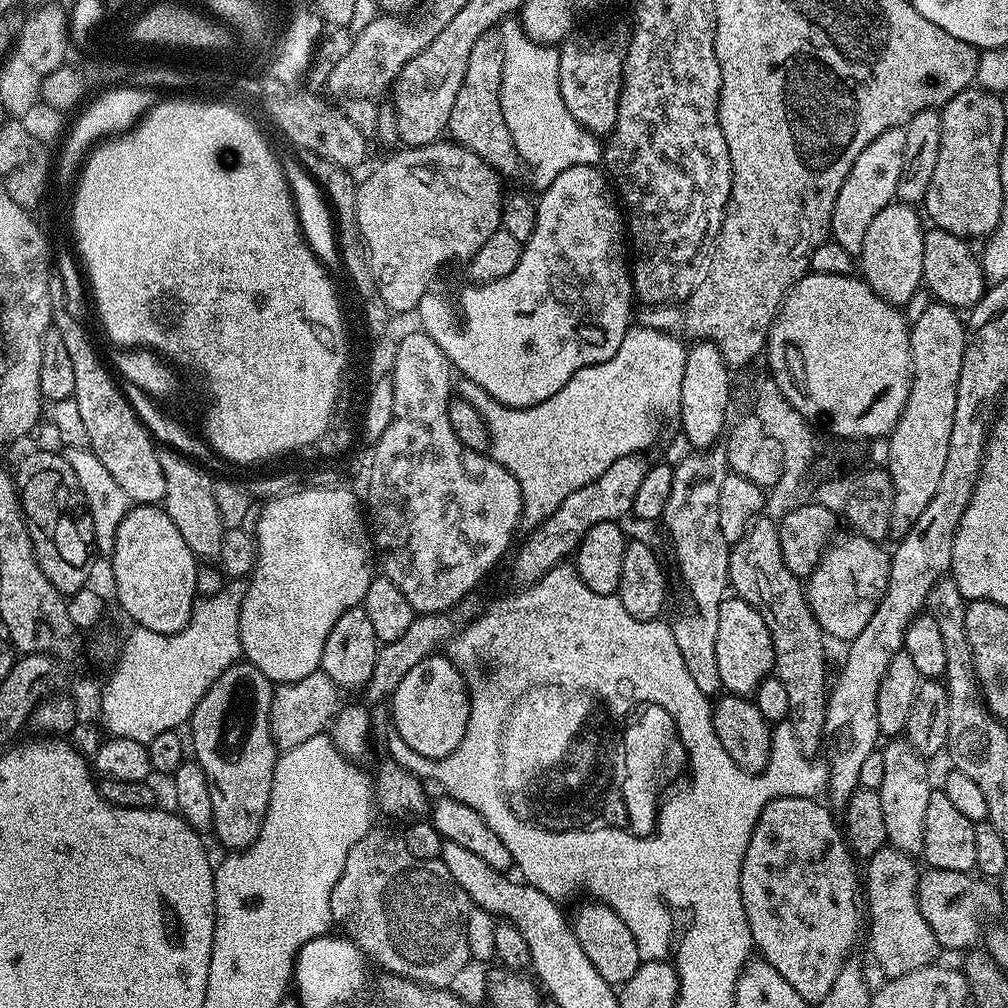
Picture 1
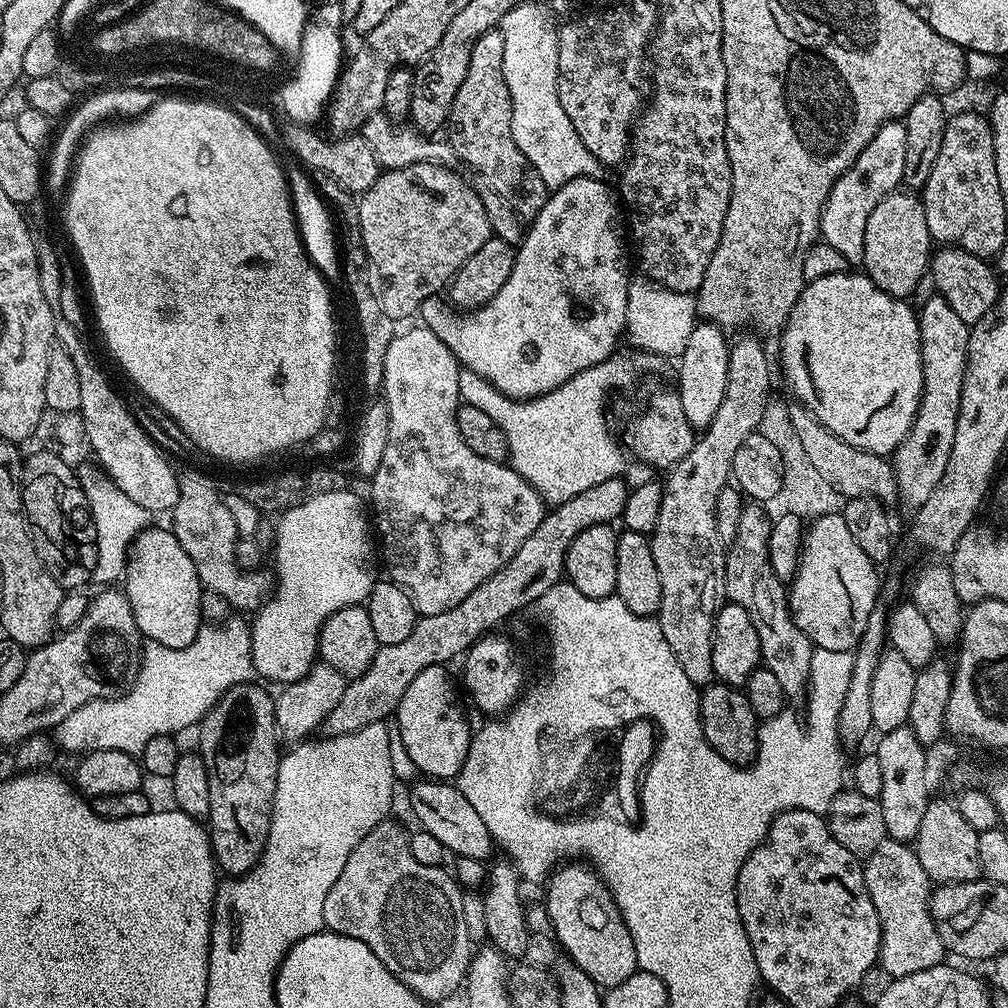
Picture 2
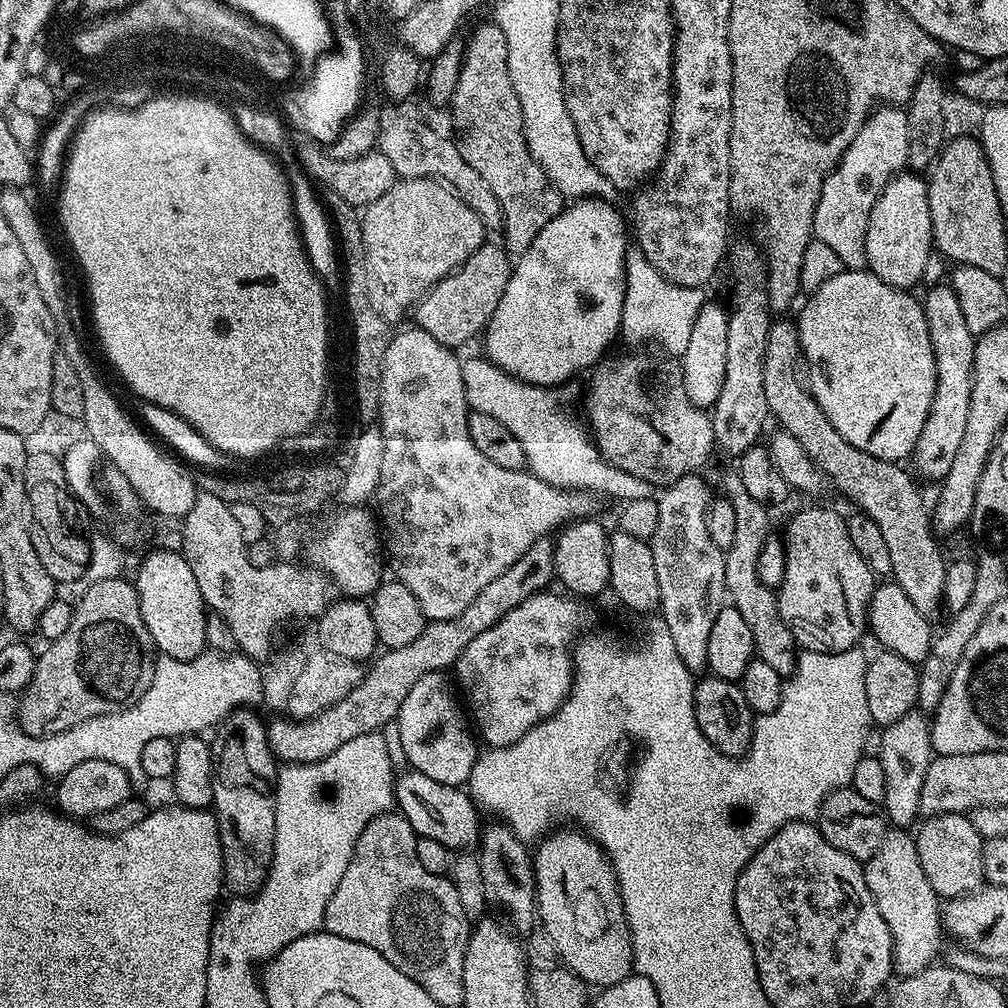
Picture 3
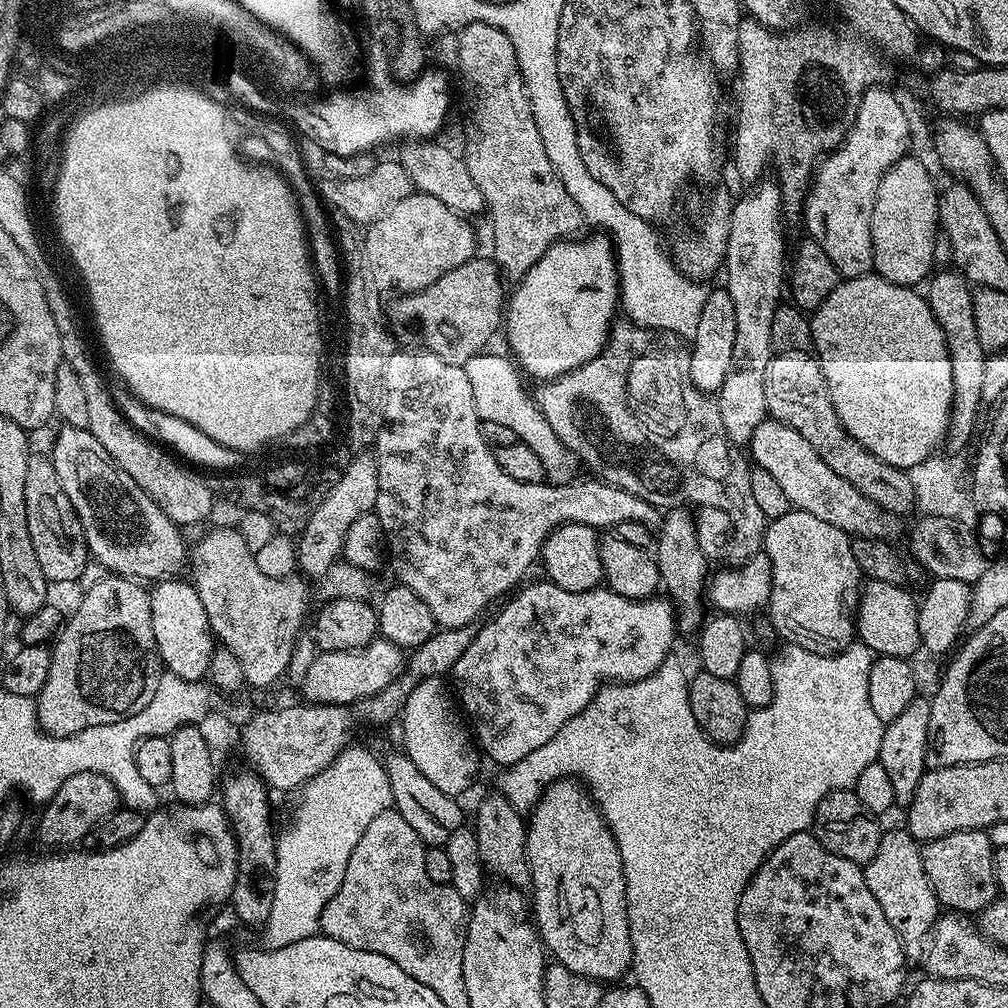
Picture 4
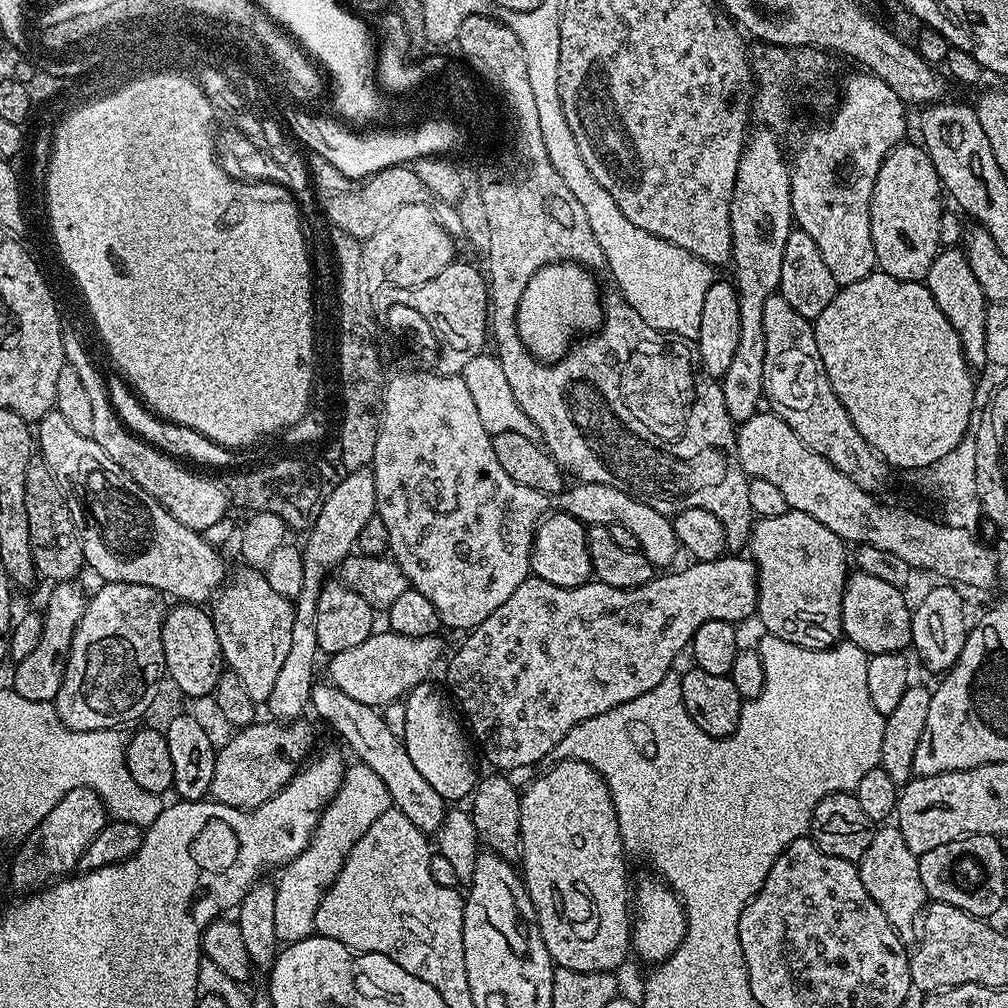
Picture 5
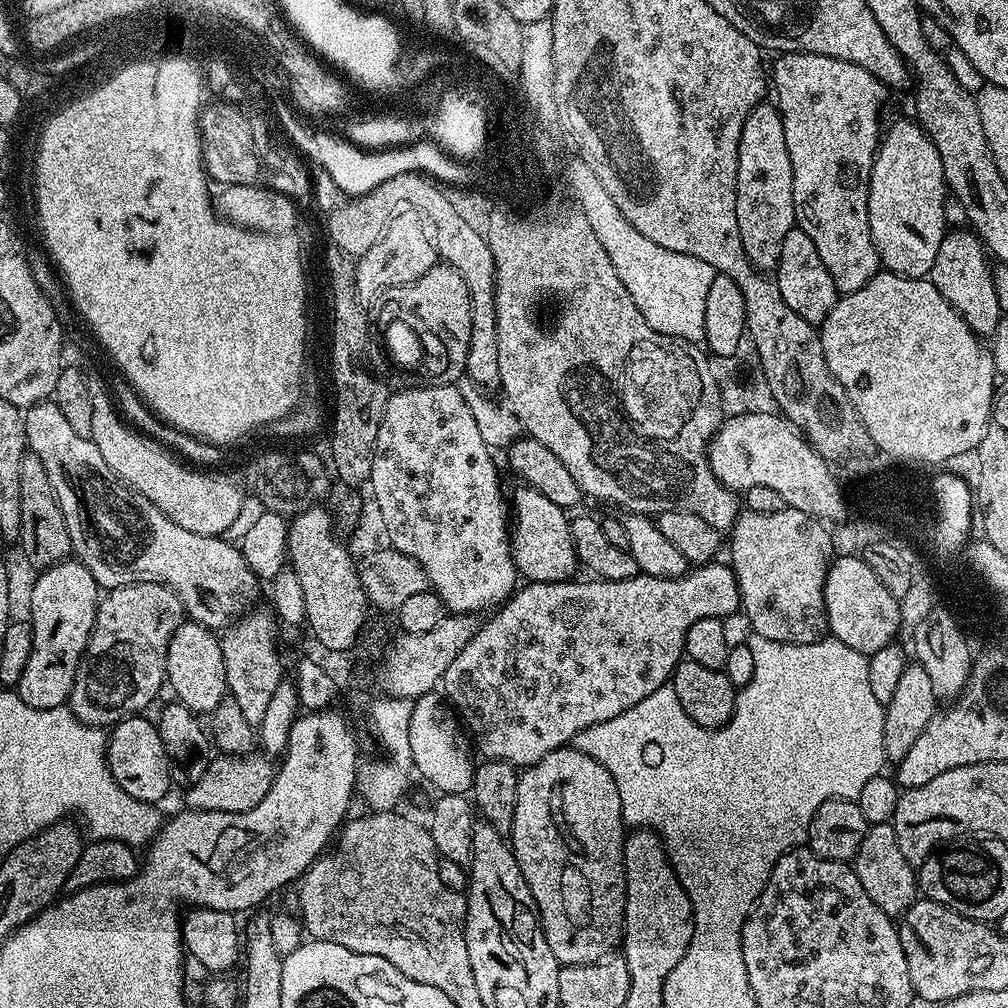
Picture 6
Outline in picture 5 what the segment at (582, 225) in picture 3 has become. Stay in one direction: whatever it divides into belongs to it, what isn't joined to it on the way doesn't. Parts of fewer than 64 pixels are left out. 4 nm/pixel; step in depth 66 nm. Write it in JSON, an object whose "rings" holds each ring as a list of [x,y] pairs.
{"rings":[[[561,262],[542,266],[542,270],[538,270],[538,274],[526,282],[522,302],[518,302],[516,325],[526,350],[530,350],[537,360],[561,360],[568,355],[577,338],[595,332],[604,321],[602,292],[600,296],[600,288],[592,276],[595,275],[583,264]]]}

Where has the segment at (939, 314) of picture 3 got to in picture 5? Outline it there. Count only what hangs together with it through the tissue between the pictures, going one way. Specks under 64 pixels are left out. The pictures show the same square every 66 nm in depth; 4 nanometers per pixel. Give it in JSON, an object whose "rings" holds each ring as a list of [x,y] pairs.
{"rings":[[[955,247],[937,252],[928,271],[926,283],[930,294],[934,294],[934,302],[938,302],[938,310],[942,310],[942,314],[946,314],[950,326],[954,326],[954,330],[964,347],[964,356],[969,365],[976,370],[979,370],[982,366],[985,367],[988,364],[986,358],[986,314],[988,313],[989,303],[982,294],[982,286],[978,284],[978,278],[974,278],[974,270],[970,270],[970,262],[965,258],[963,251],[959,247]]]}

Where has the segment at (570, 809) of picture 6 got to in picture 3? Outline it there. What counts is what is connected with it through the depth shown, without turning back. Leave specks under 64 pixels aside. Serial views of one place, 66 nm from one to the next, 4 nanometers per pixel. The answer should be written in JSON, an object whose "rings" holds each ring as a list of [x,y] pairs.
{"rings":[[[580,830],[556,831],[549,831],[534,848],[539,923],[542,928],[544,924],[563,967],[589,986],[609,988],[634,972],[632,931],[626,922],[616,872],[604,849],[591,836]]]}

